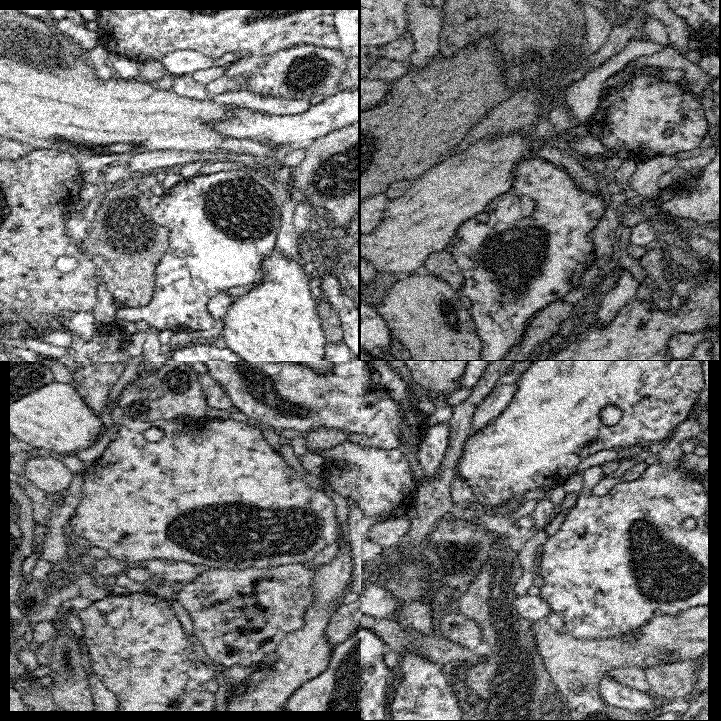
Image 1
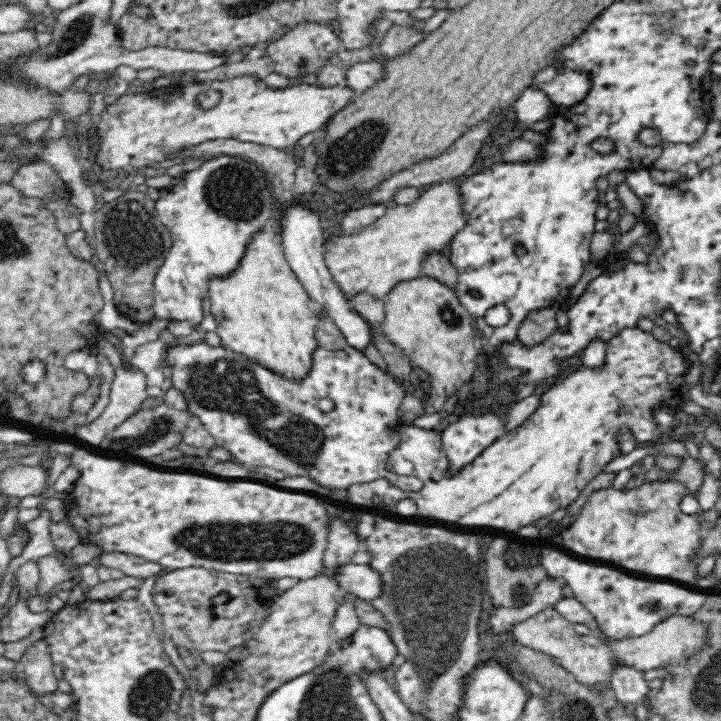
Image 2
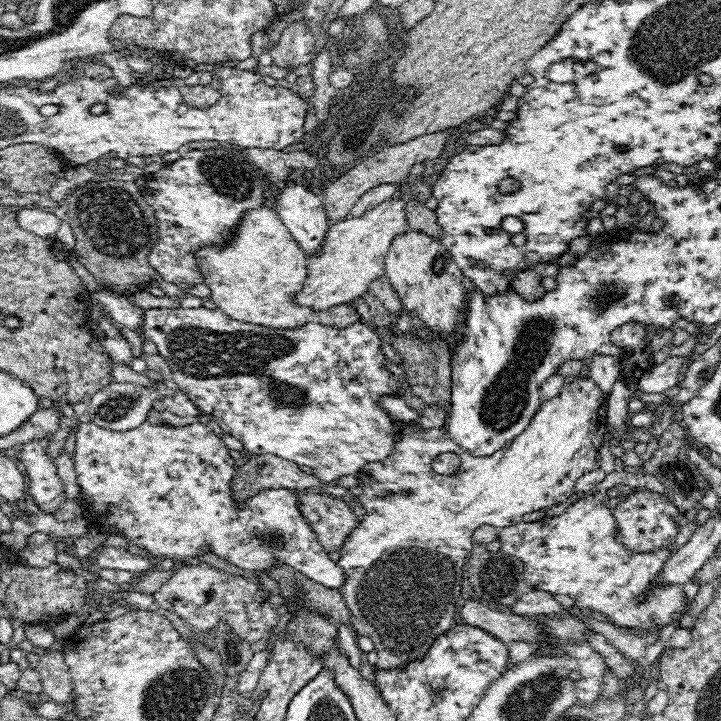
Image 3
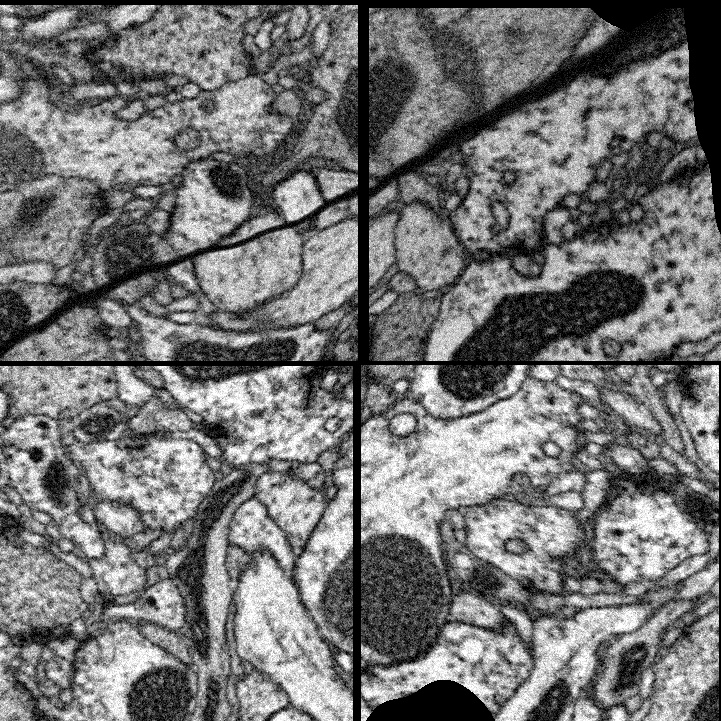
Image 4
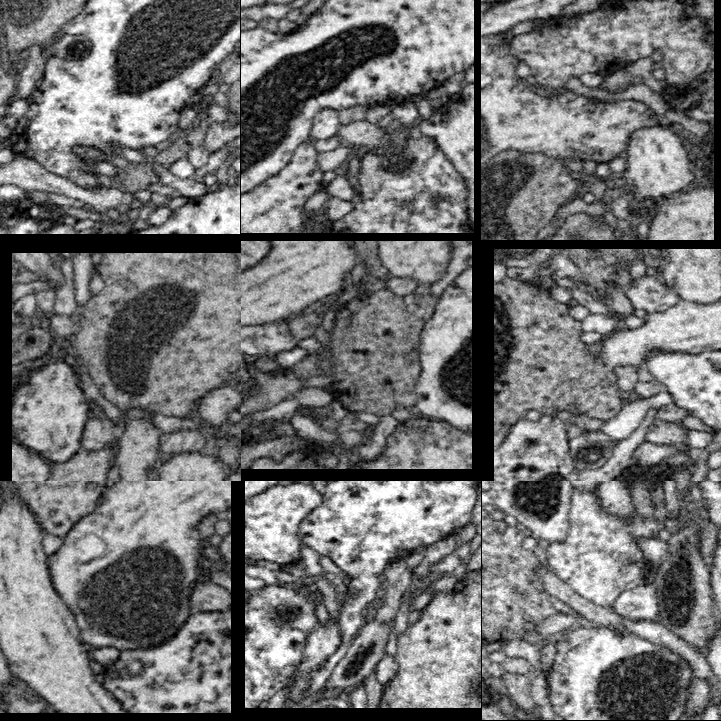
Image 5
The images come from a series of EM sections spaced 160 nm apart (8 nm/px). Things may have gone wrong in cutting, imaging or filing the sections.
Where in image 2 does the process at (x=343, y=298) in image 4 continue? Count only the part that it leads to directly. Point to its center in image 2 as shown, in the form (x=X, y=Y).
(x=392, y=250)

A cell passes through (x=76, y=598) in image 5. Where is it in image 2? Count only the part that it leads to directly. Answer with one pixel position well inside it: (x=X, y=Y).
(x=432, y=561)

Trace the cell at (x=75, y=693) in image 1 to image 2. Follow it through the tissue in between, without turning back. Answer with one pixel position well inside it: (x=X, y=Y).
(x=37, y=662)

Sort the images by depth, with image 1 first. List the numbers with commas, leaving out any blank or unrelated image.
1, 2, 3, 4, 5

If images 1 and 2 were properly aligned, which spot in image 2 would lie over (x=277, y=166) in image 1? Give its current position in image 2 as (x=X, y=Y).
(x=277, y=159)

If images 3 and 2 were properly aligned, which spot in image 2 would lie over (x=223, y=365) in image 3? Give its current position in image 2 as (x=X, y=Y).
(x=229, y=394)

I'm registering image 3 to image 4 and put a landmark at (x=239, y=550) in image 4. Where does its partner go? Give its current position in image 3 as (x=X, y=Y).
(x=255, y=542)

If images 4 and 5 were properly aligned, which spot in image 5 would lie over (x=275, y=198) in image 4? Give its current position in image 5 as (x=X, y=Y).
(x=29, y=433)

